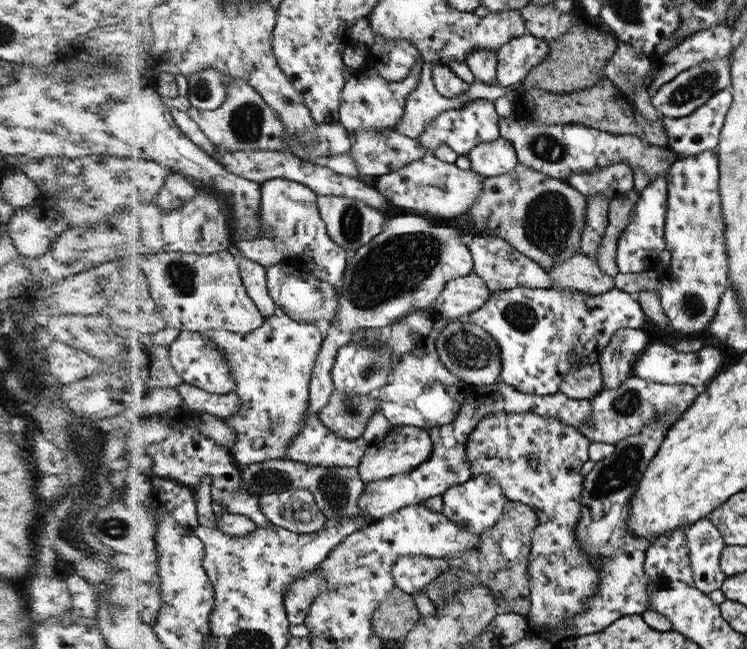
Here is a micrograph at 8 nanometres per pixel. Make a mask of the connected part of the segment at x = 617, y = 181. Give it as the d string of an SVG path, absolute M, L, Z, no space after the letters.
M624 161L594 167L592 171L572 173L566 180L576 190L588 195L604 195L612 200L633 188L632 167Z

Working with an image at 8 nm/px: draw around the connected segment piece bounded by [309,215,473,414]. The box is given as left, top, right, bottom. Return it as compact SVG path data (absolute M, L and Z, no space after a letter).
M388 216L383 231L374 241L357 251L345 274L337 321L326 329L328 339L322 347L311 386L311 408L318 413L331 403L337 390L334 364L343 346L354 343L361 329L391 326L412 312L427 308L438 299L445 285L473 272L473 259L458 230L430 224L426 217Z

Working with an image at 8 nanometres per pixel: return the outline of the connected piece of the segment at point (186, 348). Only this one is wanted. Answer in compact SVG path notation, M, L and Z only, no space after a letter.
M182 331L178 340L169 347L173 365L186 383L208 390L211 394L236 394L238 382L234 378L232 366L228 365L228 360L218 345L210 342L202 333Z

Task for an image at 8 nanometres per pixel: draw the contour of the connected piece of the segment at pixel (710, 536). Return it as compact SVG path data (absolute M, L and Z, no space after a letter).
M702 518L685 528L685 538L698 590L708 594L720 589L728 579L721 569L721 554L727 545L721 531L712 520Z

